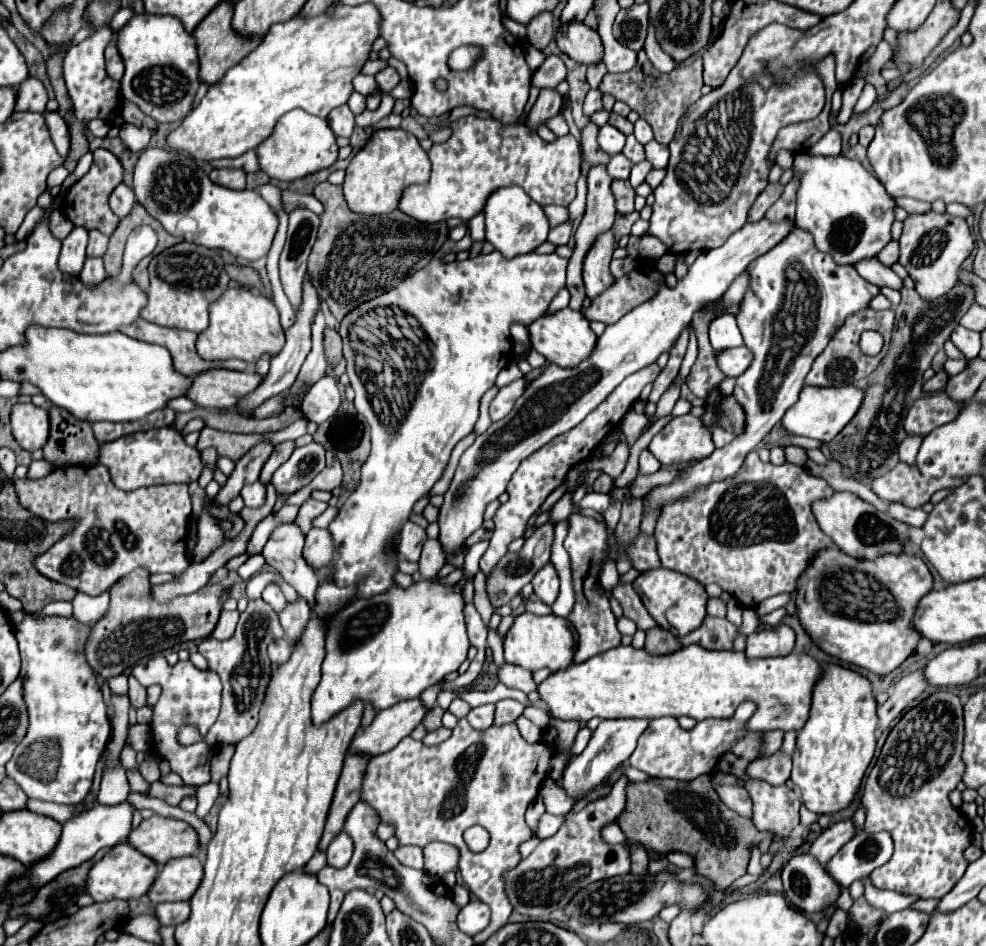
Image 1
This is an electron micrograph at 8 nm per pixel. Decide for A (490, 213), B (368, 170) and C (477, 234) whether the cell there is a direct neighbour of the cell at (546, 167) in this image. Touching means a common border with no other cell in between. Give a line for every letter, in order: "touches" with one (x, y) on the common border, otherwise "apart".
A: touches (517, 186)
B: touches (417, 183)
C: touches (473, 217)

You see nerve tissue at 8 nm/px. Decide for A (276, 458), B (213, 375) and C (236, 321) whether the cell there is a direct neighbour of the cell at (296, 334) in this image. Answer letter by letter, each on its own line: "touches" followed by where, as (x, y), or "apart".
A: apart
B: touches (249, 391)
C: touches (283, 343)

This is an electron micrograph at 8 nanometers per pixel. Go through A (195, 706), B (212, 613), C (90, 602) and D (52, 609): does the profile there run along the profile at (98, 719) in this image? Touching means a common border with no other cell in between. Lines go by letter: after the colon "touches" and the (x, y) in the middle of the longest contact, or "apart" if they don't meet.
A: apart
B: touches (84, 652)
C: touches (80, 622)
D: touches (50, 615)

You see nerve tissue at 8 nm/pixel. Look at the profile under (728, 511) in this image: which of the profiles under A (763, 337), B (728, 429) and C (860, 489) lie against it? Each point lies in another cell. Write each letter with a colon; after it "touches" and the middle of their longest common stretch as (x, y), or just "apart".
A: touches (709, 483)
B: apart
C: touches (819, 477)

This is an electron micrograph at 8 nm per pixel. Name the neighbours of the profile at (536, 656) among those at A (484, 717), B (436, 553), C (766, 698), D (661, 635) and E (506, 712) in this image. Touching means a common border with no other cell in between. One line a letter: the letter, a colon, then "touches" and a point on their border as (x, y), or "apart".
A: apart
B: apart
C: touches (561, 669)
D: apart
E: apart

